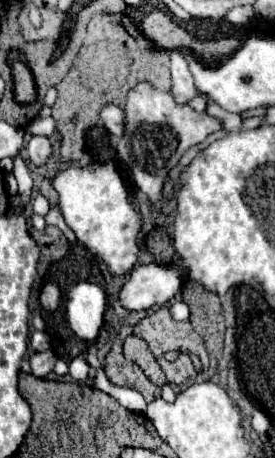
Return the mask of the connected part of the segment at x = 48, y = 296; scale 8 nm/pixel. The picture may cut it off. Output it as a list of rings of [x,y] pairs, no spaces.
[[[46,281],[42,291],[40,291],[40,305],[42,309],[46,309],[48,313],[56,313],[58,307],[62,305],[62,291],[60,285],[54,281]]]

